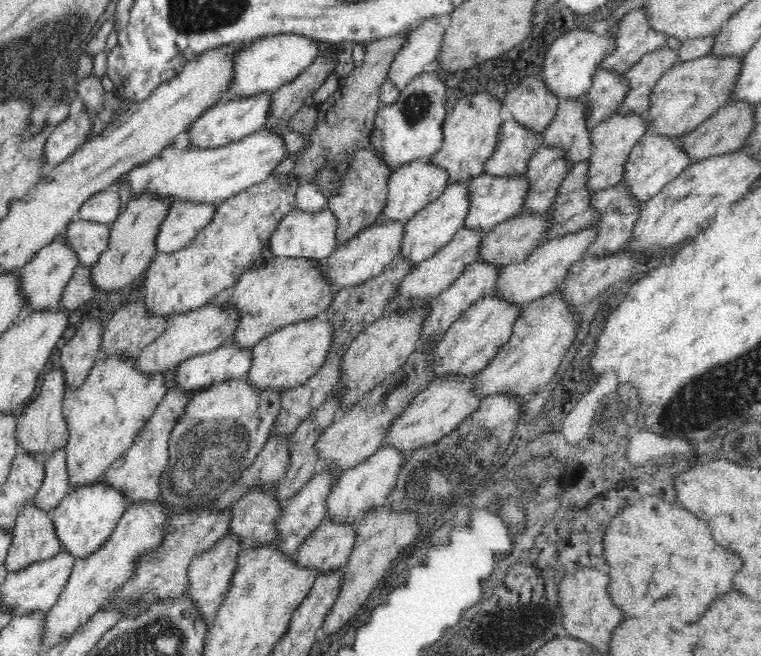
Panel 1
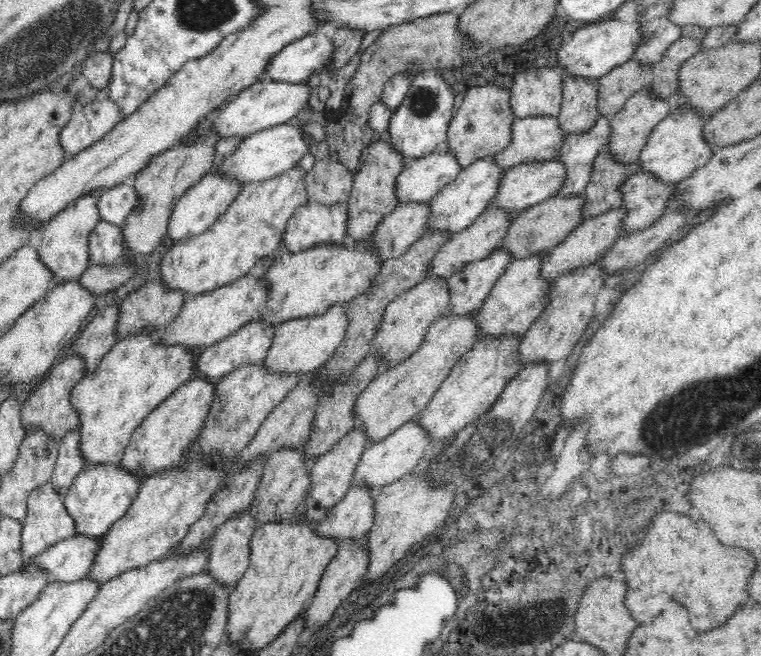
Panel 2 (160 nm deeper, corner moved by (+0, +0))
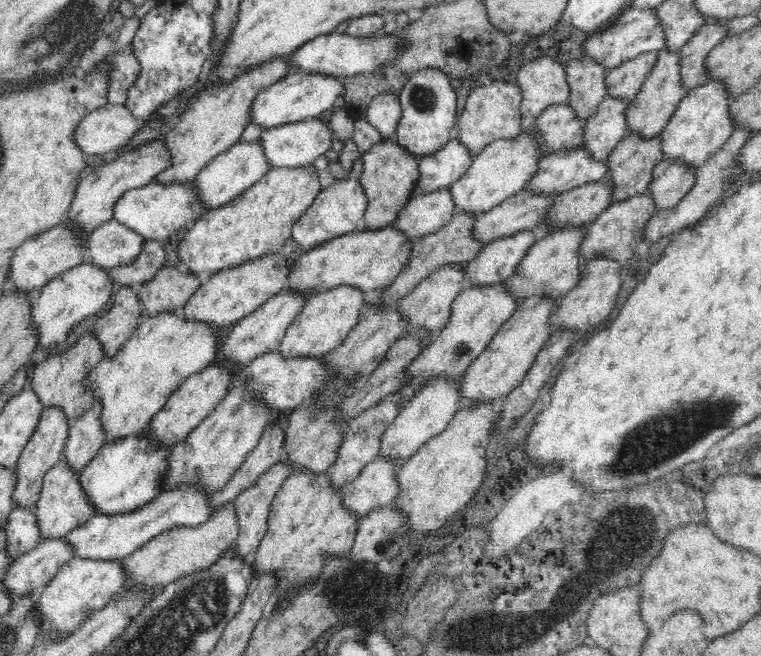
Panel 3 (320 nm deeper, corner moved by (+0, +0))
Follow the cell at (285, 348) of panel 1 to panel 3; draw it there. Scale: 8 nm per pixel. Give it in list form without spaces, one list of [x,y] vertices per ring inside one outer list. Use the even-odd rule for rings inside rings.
[[[347,284],[316,292],[306,301],[302,312],[286,329],[279,351],[286,359],[304,356],[323,356],[338,348],[350,331],[358,324],[359,318],[366,310],[364,291]]]

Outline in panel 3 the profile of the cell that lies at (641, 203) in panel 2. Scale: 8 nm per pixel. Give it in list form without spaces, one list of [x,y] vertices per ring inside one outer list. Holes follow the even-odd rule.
[[[666,159],[653,168],[653,179],[648,191],[658,210],[666,211],[676,206],[690,192],[696,182],[698,166],[690,167],[681,159]]]

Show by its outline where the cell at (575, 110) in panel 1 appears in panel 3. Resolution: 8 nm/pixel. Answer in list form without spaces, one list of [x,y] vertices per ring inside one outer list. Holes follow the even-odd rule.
[[[576,58],[565,64],[569,93],[569,107],[580,119],[589,119],[597,112],[607,94],[607,69],[594,59]]]

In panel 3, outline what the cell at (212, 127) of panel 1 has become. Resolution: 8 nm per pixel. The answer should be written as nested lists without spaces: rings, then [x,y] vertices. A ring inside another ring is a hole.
[[[304,71],[292,72],[277,84],[270,85],[257,94],[249,109],[249,123],[271,129],[304,119],[316,119],[322,112],[332,110],[337,100],[344,99],[344,93],[345,86],[340,77],[309,74]]]

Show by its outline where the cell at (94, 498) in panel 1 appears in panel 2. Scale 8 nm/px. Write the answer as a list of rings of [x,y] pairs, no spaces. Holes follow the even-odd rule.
[[[99,463],[85,466],[71,484],[64,499],[65,511],[76,523],[77,534],[89,538],[103,536],[111,526],[128,512],[137,493],[140,492],[142,478],[126,471],[120,464]]]

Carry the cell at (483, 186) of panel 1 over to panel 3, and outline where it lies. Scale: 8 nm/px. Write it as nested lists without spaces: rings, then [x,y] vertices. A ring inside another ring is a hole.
[[[583,143],[573,148],[548,151],[537,161],[537,171],[524,189],[528,190],[530,194],[553,195],[565,193],[580,185],[603,179],[605,172],[608,172],[608,169],[604,168],[604,163],[603,160],[596,160]]]

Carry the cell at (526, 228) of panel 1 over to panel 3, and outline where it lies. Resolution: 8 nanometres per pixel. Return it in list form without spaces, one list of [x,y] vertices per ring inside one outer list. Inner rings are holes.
[[[594,181],[557,194],[553,207],[547,212],[549,232],[560,226],[589,224],[612,204],[609,183]]]

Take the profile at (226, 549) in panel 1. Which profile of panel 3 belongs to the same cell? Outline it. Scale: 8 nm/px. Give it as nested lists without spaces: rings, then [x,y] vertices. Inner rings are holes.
[[[283,455],[282,462],[273,465],[264,475],[260,475],[247,491],[242,492],[236,499],[236,512],[238,535],[237,539],[231,546],[231,554],[236,554],[237,558],[249,559],[254,555],[256,548],[259,547],[260,541],[266,533],[266,525],[269,519],[269,509],[272,508],[272,502],[276,498],[276,494],[281,490],[282,483],[293,472],[292,467],[285,462]]]

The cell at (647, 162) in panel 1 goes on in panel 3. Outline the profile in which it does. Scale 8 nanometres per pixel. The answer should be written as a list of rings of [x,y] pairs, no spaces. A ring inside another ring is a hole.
[[[714,78],[702,86],[689,89],[687,94],[660,134],[661,150],[665,152],[666,159],[681,159],[690,167],[699,167],[714,156],[733,133],[735,127],[729,116],[729,105],[734,97]]]

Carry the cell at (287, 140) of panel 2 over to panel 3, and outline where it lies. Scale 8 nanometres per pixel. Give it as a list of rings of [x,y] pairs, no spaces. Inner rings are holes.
[[[304,119],[295,123],[288,123],[279,127],[266,129],[258,142],[261,143],[261,150],[268,159],[269,166],[276,168],[296,168],[312,164],[318,156],[322,156],[332,148],[334,131],[328,122],[316,119]]]

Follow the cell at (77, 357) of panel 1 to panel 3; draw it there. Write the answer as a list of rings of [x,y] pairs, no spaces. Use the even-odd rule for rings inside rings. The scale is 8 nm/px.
[[[132,285],[118,286],[112,296],[112,307],[95,322],[92,334],[101,342],[105,357],[114,356],[144,318],[136,290]]]

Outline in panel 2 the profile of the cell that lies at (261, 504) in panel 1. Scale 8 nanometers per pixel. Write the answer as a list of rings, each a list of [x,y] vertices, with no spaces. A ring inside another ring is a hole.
[[[304,446],[300,448],[282,447],[268,454],[264,472],[257,484],[258,490],[254,494],[252,508],[248,510],[248,514],[252,515],[257,524],[282,522],[290,518],[297,507],[304,506],[305,496],[309,491],[310,465],[313,462],[305,454]]]

